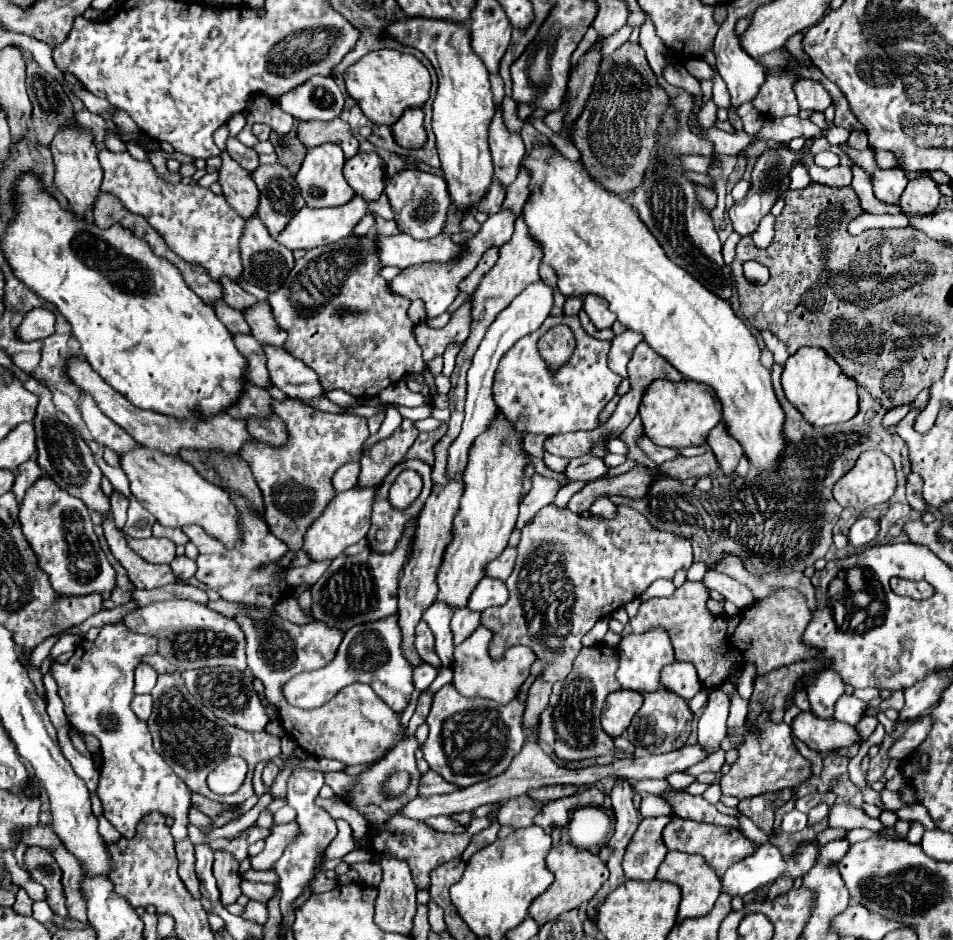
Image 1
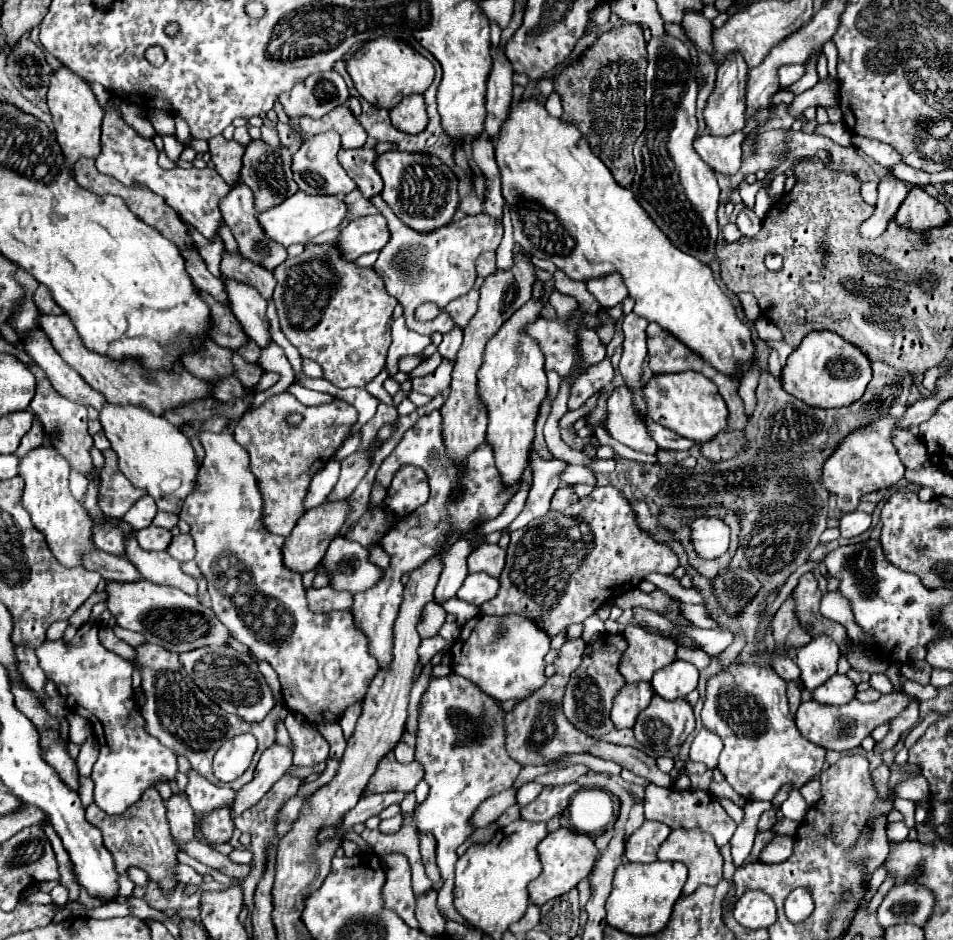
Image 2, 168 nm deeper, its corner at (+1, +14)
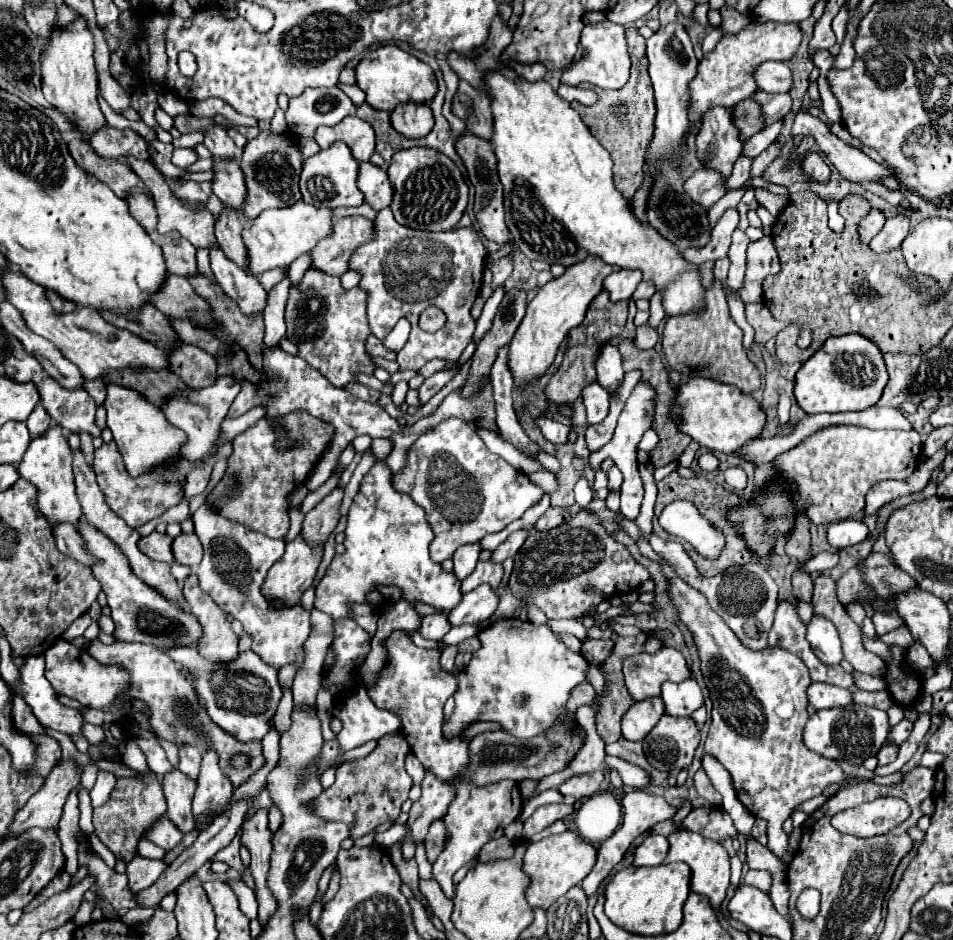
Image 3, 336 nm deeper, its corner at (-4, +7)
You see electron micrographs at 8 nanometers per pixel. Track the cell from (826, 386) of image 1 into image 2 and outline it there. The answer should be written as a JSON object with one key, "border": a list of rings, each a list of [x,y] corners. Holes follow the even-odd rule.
{"border":[[[810,332],[802,344],[788,356],[782,370],[782,386],[794,398],[814,408],[840,408],[850,406],[862,398],[868,382],[872,380],[870,358],[834,332]]]}

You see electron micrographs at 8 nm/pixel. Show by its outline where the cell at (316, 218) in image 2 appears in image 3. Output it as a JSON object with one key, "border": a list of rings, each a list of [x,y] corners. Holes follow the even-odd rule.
{"border":[[[297,201],[285,209],[267,209],[257,219],[249,221],[243,229],[243,241],[249,253],[249,271],[259,275],[269,269],[287,267],[299,255],[309,253],[321,239],[333,231],[333,211],[327,207],[313,207],[305,201]]]}

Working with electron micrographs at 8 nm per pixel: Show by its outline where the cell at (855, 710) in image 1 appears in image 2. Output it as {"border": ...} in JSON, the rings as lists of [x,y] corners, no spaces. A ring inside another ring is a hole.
{"border":[[[836,674],[830,678],[830,682],[824,682],[818,686],[818,690],[812,692],[812,698],[820,704],[846,704],[856,696],[856,686],[850,682],[848,676]]]}

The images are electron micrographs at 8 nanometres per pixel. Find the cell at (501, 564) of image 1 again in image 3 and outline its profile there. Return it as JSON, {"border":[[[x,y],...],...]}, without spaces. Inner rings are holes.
{"border":[[[479,561],[475,571],[461,583],[461,591],[467,593],[471,589],[475,589],[481,583],[489,583],[493,589],[499,589],[503,579],[503,565],[501,563],[493,563],[493,561]]]}

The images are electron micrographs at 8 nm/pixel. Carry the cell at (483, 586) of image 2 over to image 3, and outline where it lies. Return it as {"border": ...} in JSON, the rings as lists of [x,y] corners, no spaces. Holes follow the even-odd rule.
{"border":[[[479,585],[473,591],[465,593],[459,605],[449,613],[451,625],[477,623],[489,619],[499,605],[499,595],[489,585]]]}

